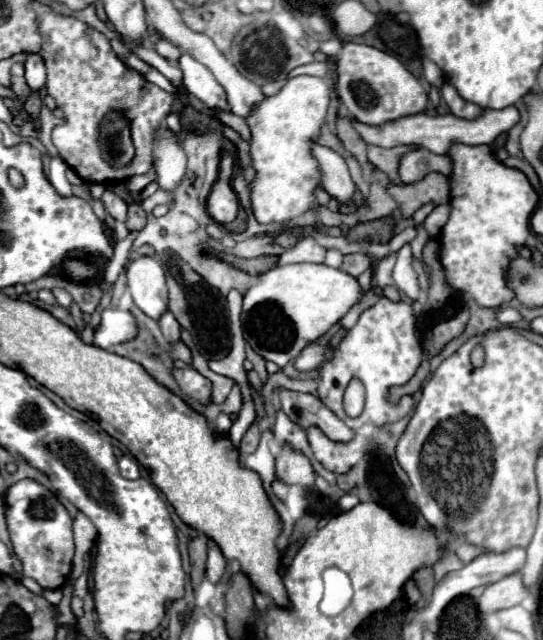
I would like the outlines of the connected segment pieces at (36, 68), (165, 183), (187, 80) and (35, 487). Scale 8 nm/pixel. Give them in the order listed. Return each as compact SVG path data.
M28 53L28 59L24 65L26 65L26 83L30 85L30 89L32 91L44 89L44 83L46 83L44 59L38 53Z
M160 129L154 149L154 165L158 171L156 181L162 189L174 191L186 173L186 155L178 143L178 137L168 129Z
M182 55L178 65L184 73L184 79L182 79L184 87L194 97L198 97L210 109L220 109L220 111L230 109L224 87L214 79L214 75L208 71L208 67L204 67L202 63L196 63L196 59L192 59L190 55Z
M22 479L8 489L8 531L14 543L16 555L22 559L22 573L38 581L44 589L58 589L65 585L72 569L74 557L74 537L72 537L72 517L64 505L34 479Z

